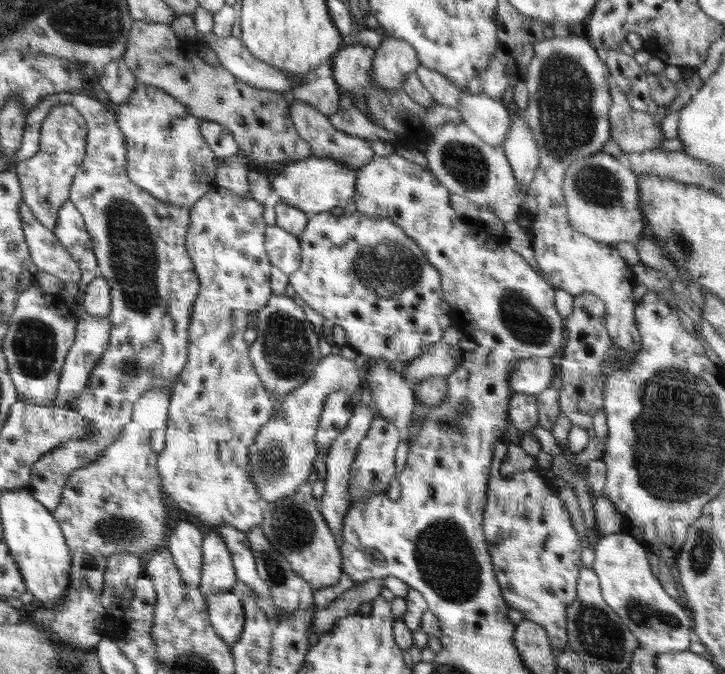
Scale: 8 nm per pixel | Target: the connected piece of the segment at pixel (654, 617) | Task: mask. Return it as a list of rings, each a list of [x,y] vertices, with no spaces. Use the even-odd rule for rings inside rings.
[[[618,532],[603,535],[592,547],[595,551],[592,570],[598,575],[604,602],[620,616],[636,636],[640,647],[650,648],[657,654],[689,650],[693,639],[690,615],[683,603],[672,598],[652,574],[643,544],[624,532]]]

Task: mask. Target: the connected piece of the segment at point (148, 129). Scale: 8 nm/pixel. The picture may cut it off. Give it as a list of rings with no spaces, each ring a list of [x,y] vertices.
[[[139,83],[136,84],[136,90],[130,94],[130,98],[116,105],[113,112],[120,131],[126,136],[126,173],[132,183],[144,188],[158,200],[179,208],[191,208],[210,190],[215,183],[217,168],[214,153],[200,132],[199,119],[188,114],[184,105],[174,96],[160,88]]]

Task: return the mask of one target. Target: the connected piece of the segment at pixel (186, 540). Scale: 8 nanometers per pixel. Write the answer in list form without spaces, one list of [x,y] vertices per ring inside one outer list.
[[[185,518],[177,519],[168,536],[168,549],[186,587],[198,589],[203,564],[202,532]]]

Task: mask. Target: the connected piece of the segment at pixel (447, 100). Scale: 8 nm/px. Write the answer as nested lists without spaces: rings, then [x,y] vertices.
[[[424,65],[418,66],[415,74],[418,75],[420,82],[430,92],[436,103],[456,108],[460,95],[462,95],[462,89],[452,83],[448,77]]]

